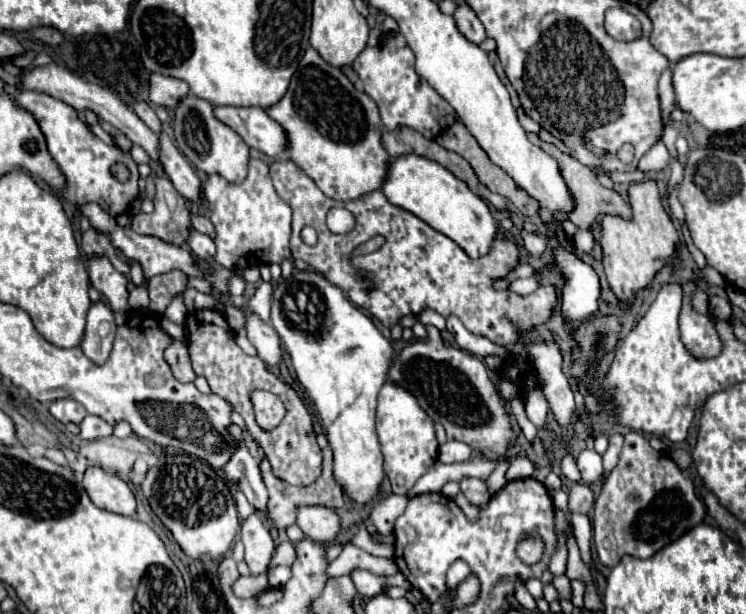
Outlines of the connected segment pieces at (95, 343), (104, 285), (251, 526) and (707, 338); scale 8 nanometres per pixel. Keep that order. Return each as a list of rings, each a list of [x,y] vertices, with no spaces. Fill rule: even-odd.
[[[91,303],[91,309],[87,313],[87,327],[83,337],[83,353],[95,363],[103,365],[109,359],[113,339],[115,339],[115,321],[113,311],[105,303]]]
[[[89,257],[87,259],[87,273],[91,285],[103,295],[113,311],[119,311],[127,305],[127,279],[119,273],[107,257]]]
[[[251,515],[241,523],[241,541],[245,545],[245,561],[253,577],[265,573],[271,555],[275,551],[275,543],[271,539],[265,521],[259,515]]]
[[[685,297],[685,307],[679,315],[681,341],[695,357],[715,357],[721,351],[721,341],[709,317],[695,313]]]

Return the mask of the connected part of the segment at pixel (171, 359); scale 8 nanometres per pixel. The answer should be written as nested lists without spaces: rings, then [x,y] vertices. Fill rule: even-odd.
[[[179,339],[171,341],[171,345],[165,351],[165,361],[169,363],[177,381],[181,381],[181,383],[193,383],[195,381],[197,375],[191,369],[189,351],[187,351],[187,345],[183,341],[179,341]],[[173,353],[177,353],[177,355],[173,355]]]

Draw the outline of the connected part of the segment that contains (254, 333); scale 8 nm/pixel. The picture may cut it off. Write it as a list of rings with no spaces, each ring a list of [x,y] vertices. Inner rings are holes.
[[[249,315],[247,323],[247,337],[255,345],[257,355],[271,367],[279,367],[283,361],[283,347],[281,347],[281,337],[277,337],[277,331],[273,325],[261,321],[257,315]]]

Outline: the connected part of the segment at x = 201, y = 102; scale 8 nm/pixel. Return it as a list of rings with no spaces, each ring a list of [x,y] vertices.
[[[187,95],[181,99],[175,111],[175,139],[179,151],[203,173],[217,173],[231,183],[241,183],[245,179],[249,147],[233,129],[213,117],[213,105],[209,101],[195,95]]]

